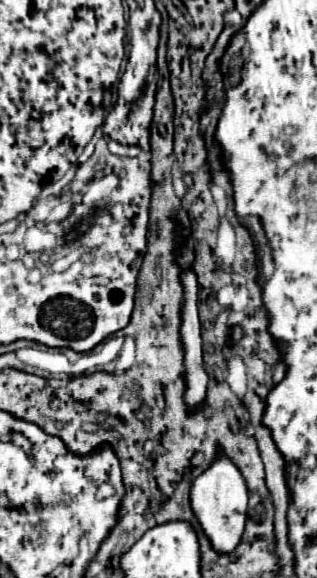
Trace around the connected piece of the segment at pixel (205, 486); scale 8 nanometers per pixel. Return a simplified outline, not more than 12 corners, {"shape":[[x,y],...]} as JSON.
{"shape":[[219,454],[193,480],[191,510],[215,552],[237,548],[247,486]]}

